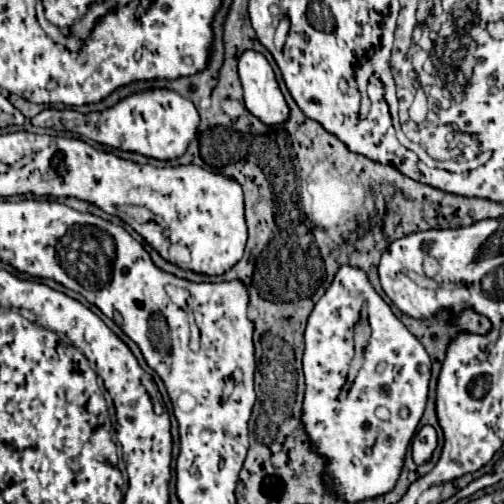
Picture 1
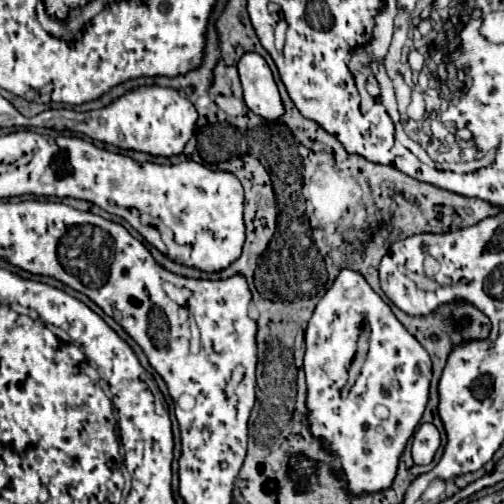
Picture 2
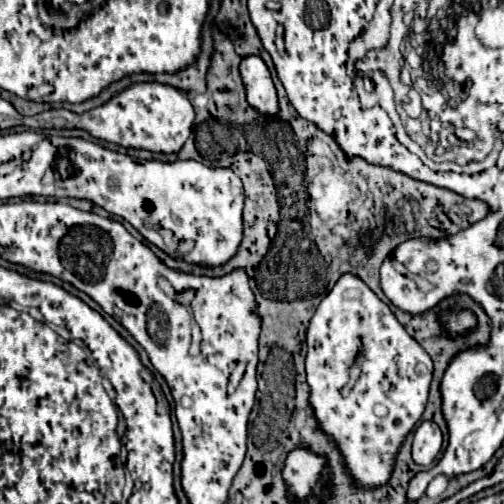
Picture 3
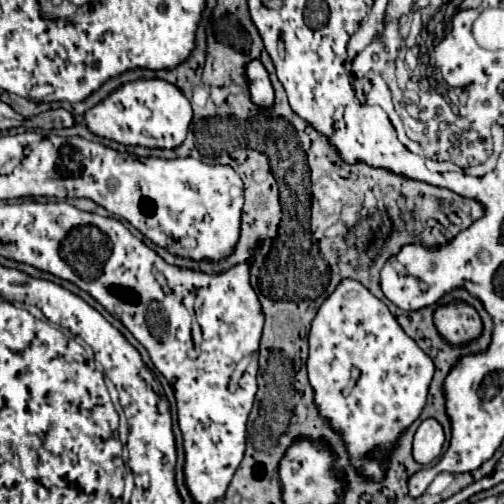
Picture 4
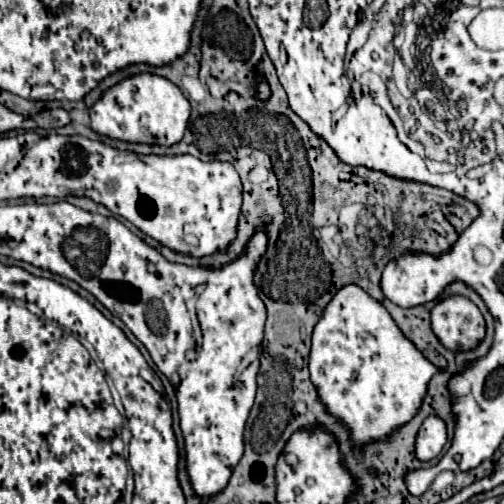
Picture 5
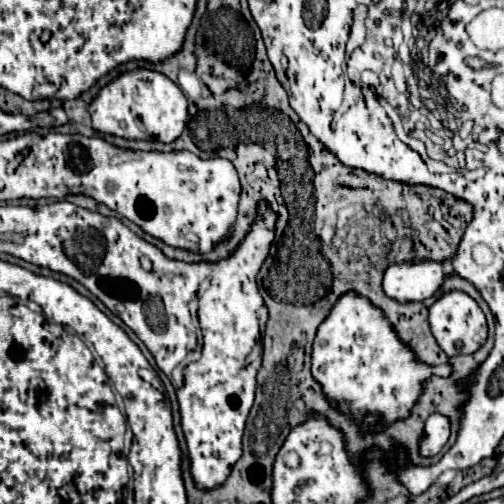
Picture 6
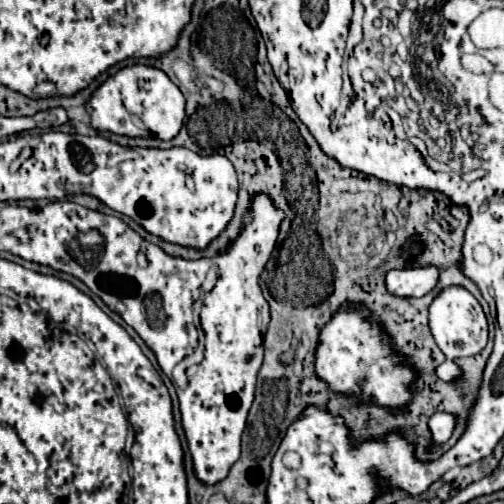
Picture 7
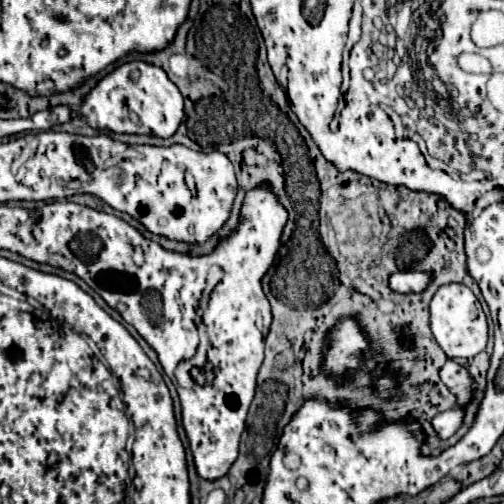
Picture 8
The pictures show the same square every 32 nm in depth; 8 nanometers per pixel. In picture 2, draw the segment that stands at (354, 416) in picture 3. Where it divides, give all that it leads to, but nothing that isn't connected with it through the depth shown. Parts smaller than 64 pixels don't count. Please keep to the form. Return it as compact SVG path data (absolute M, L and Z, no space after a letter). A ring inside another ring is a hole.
M350 268L340 270L332 288L318 302L305 331L305 347L303 368L306 384L308 384L306 418L308 418L310 434L314 438L320 438L324 448L332 452L332 456L338 458L338 464L340 464L338 474L342 476L342 480L348 482L350 496L364 496L364 494L376 494L376 492L388 490L394 484L400 456L408 440L412 438L414 428L418 426L424 406L428 402L428 384L432 378L432 362L430 362L428 352L400 324L400 320L392 314L390 306L370 288L366 278L360 272L350 270ZM364 322L368 322L370 326L370 340L368 340L370 348L366 354L366 362L358 380L350 388L348 396L342 398L340 390L348 382L348 366L352 364L352 358L356 352L356 336ZM376 406L385 413L383 417L378 418L374 414Z

